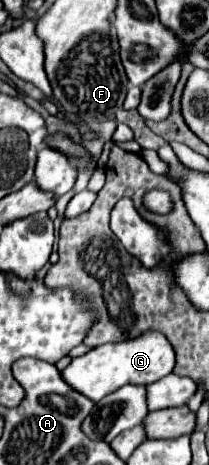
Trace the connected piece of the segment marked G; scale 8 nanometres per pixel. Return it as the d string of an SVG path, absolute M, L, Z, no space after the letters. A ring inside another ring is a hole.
M149 331L133 341L121 341L121 343L109 343L99 345L91 351L87 351L81 357L71 359L71 363L61 371L63 381L75 389L77 393L85 395L91 401L99 401L101 397L117 391L119 387L131 383L131 385L149 385L157 379L171 373L175 365L175 353L165 335L157 331Z

